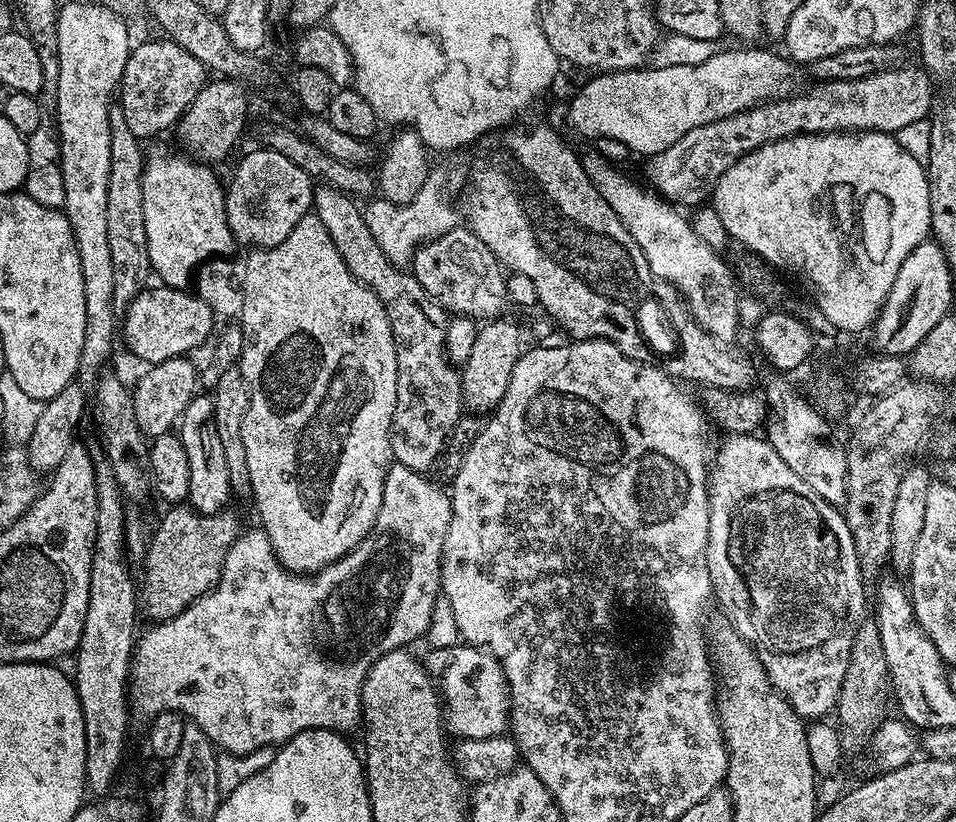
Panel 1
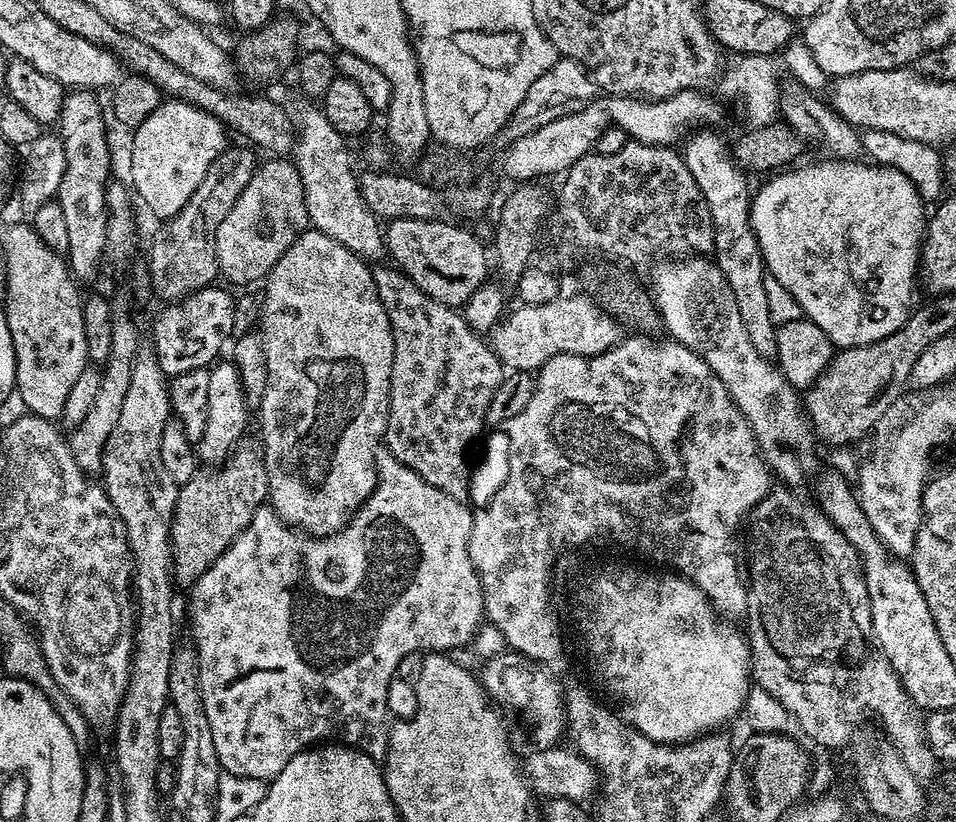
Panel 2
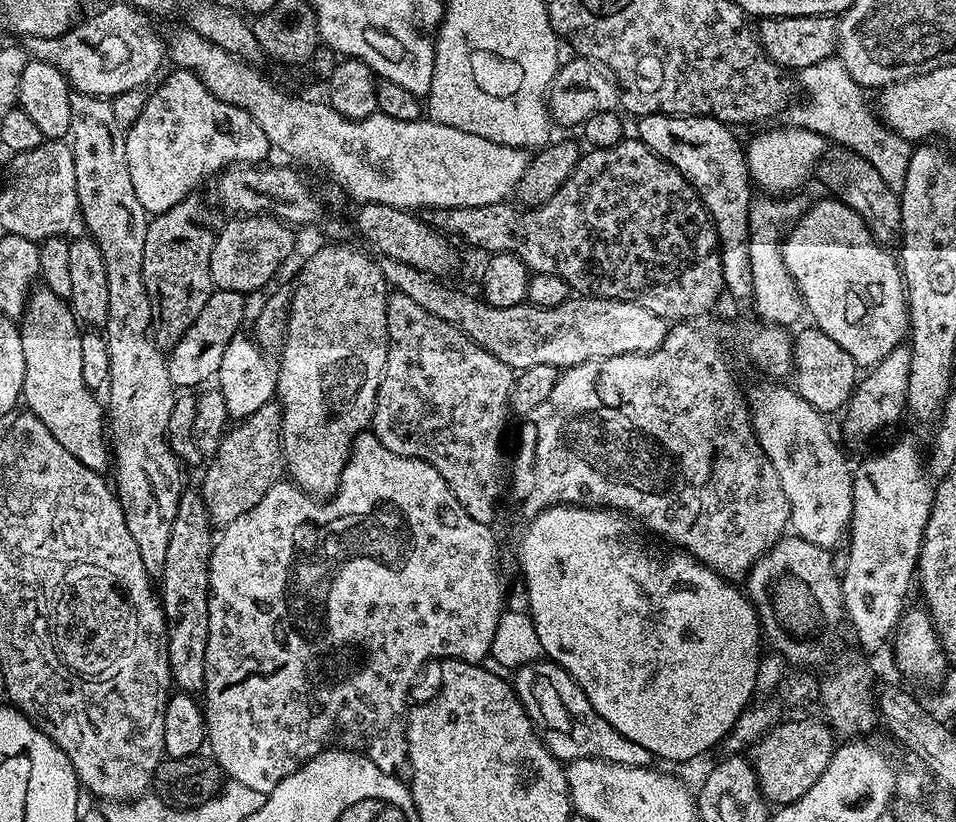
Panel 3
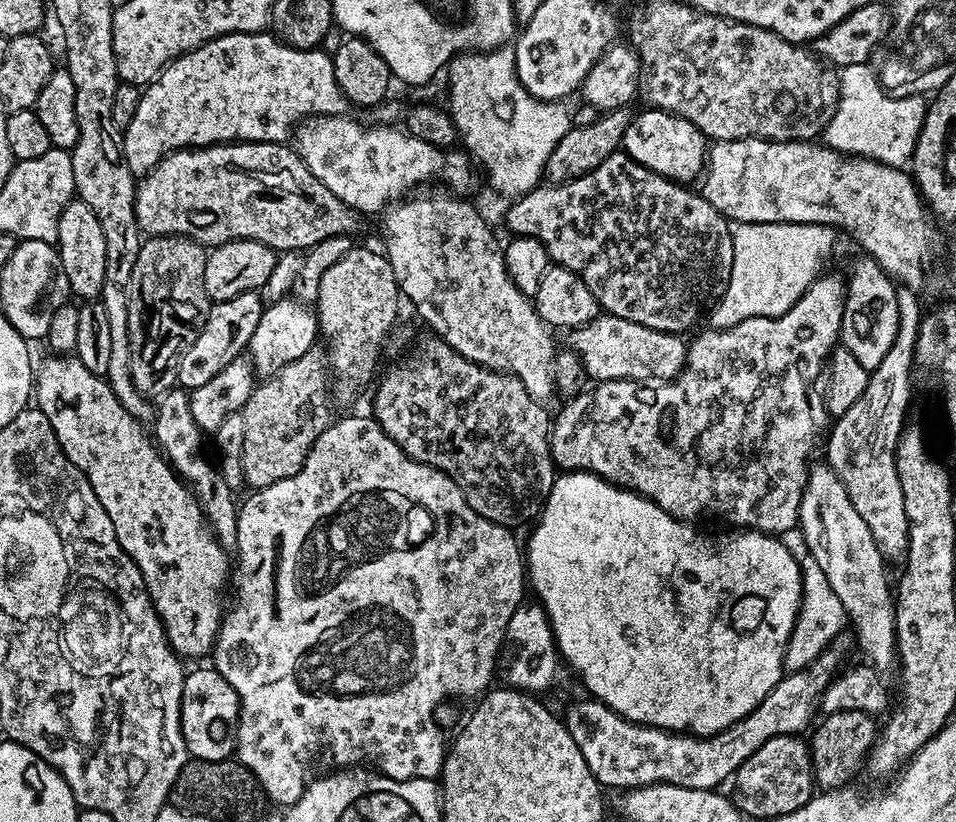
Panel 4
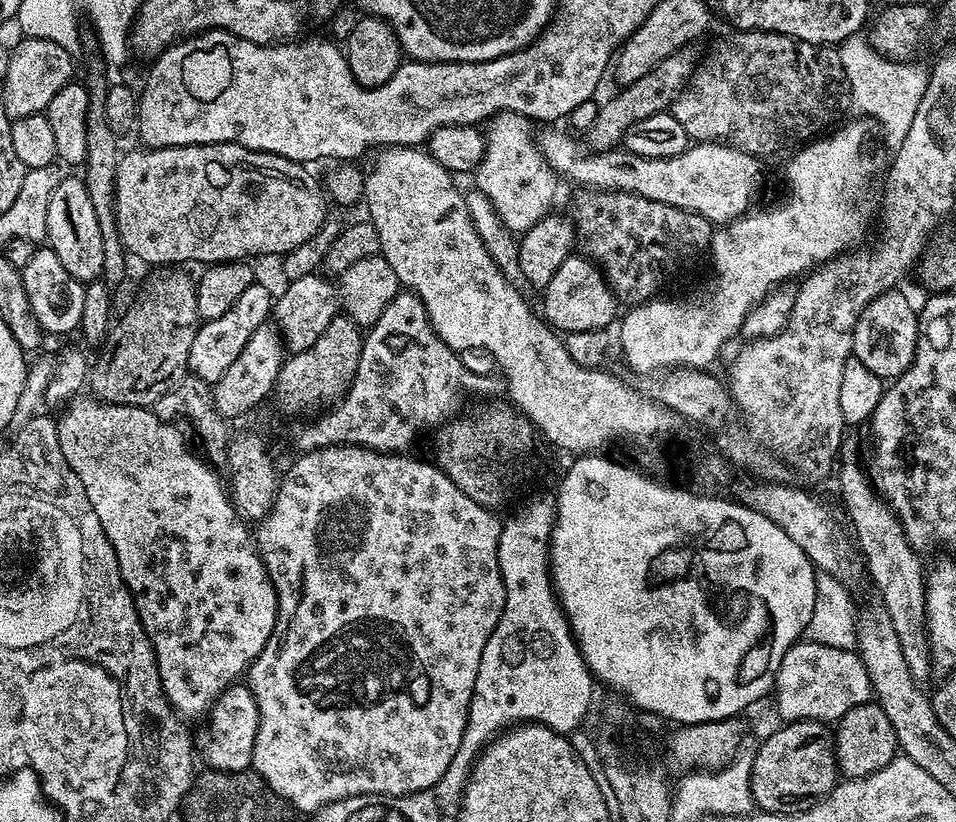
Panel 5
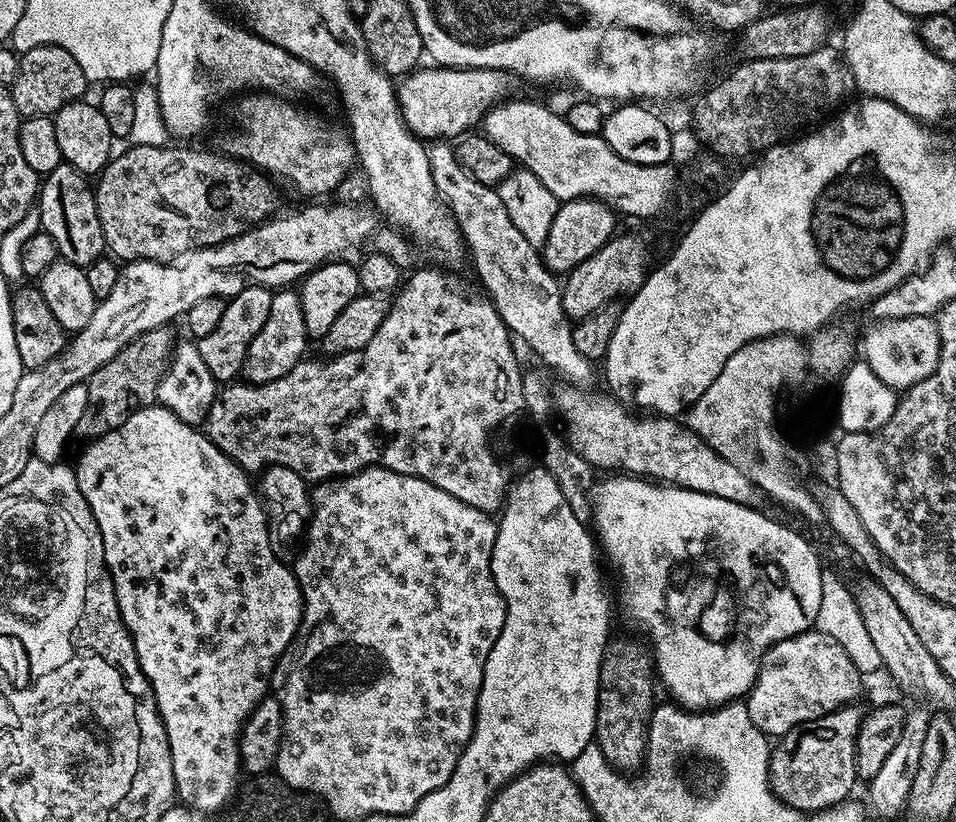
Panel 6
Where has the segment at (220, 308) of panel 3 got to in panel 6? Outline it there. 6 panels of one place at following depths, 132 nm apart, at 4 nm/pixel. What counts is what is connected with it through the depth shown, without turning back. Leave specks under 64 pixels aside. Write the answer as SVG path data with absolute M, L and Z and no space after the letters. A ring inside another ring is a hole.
M245 286L225 303L224 313L218 326L210 334L199 337L202 362L214 374L217 382L232 382L244 371L244 359L250 350L250 342L254 342L254 334L266 326L266 318L270 315L272 292L259 286Z

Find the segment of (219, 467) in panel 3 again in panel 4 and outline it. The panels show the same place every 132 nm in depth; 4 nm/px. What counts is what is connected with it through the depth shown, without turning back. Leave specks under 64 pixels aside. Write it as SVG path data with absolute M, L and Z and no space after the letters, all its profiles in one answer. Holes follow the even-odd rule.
M314 346L302 358L294 358L290 366L282 366L282 370L257 383L246 406L238 412L244 420L240 454L244 458L245 485L265 488L302 470L312 444L334 420L328 405L328 380L328 353L323 347Z

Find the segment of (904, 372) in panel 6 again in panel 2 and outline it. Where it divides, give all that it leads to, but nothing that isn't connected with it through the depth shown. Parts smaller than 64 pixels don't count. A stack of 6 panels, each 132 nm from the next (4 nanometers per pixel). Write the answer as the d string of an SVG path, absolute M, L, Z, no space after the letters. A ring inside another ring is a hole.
M830 162L832 164L808 164L805 168L796 168L793 172L780 170L772 176L760 189L755 189L751 197L752 204L752 230L756 235L756 242L760 247L760 253L764 259L764 267L767 275L778 278L790 294L798 302L801 313L807 319L813 320L818 327L830 337L837 349L857 348L884 340L890 334L894 334L908 320L908 314L912 304L912 280L918 276L918 249L922 244L922 229L926 224L926 211L920 205L921 193L897 168L885 168L868 164L856 164L858 162Z

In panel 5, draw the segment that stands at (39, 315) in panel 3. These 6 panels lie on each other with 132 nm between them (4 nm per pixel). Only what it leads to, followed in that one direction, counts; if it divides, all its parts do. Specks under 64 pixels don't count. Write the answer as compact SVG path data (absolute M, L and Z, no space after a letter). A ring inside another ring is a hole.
M77 394L64 405L56 420L55 443L60 443L60 452L63 463L73 472L78 474L78 482L86 490L86 498L90 498L90 506L94 506L94 514L98 514L98 522L102 522L102 530L110 542L110 546L116 551L120 576L124 579L124 585L128 587L128 593L136 604L136 613L144 627L144 633L148 641L152 643L152 650L156 654L156 665L160 671L160 680L164 683L164 692L168 700L181 717L203 717L209 711L217 698L228 689L229 684L235 684L245 675L246 669L252 661L262 654L266 642L272 637L272 631L276 625L276 590L272 585L272 579L264 568L260 557L260 551L256 548L256 542L245 517L236 510L235 503L224 488L220 480L215 476L213 469L199 455L196 456L188 449L184 436L179 432L175 423L160 420L155 411L147 407L134 405L118 405L105 403L92 394Z

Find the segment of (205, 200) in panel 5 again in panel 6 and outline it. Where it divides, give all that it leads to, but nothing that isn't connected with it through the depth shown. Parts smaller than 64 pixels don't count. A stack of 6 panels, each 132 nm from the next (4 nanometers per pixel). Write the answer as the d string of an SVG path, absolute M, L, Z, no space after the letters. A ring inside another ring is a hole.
M140 144L121 156L120 153L113 155L103 172L99 173L97 180L100 181L94 184L98 222L102 222L107 251L120 262L172 262L195 248L215 248L226 240L249 232L257 224L265 223L277 211L276 203L280 200L276 193L277 185L265 173L253 170L244 161L217 152Z

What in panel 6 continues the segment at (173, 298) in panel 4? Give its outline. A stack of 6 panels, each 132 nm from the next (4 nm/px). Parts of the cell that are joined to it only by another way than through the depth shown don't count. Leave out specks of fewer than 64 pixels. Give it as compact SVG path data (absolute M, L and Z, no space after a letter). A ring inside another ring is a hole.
M165 326L147 331L126 345L114 358L96 371L87 383L88 406L78 420L75 435L82 440L96 439L124 424L130 414L151 407L157 388L172 359L176 337L172 328Z

